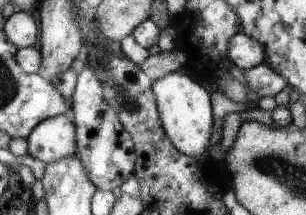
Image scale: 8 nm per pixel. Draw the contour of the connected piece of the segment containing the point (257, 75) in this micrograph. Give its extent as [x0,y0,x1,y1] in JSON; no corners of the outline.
[244,63,289,99]

